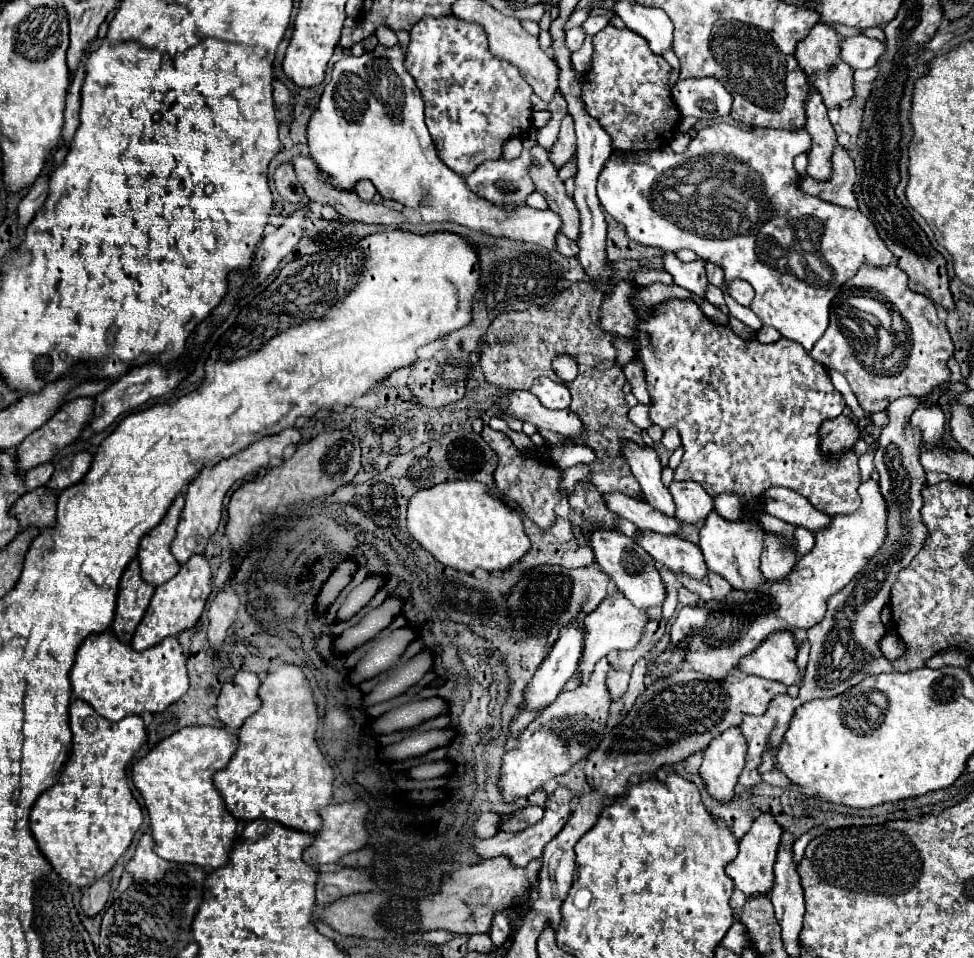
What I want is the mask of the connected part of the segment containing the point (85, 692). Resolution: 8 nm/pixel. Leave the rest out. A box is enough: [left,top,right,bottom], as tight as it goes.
[70,632,188,722]

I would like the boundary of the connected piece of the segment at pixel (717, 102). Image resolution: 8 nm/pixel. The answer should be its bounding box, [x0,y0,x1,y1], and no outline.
[672,78,732,120]

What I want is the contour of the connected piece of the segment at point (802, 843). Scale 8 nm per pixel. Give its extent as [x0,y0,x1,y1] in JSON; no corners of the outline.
[792,828,822,864]

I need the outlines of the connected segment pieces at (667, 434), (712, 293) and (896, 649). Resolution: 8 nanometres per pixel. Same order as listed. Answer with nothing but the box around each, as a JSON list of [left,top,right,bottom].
[[662,428,682,450],[706,284,728,314],[878,632,904,660]]

